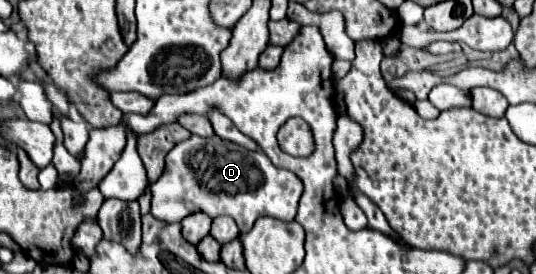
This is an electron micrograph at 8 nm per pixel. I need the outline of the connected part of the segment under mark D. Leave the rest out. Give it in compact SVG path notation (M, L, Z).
M192 135L190 139L180 141L166 155L164 173L150 189L150 213L160 221L180 223L184 217L204 211L212 219L222 215L232 217L242 233L248 233L260 217L292 221L302 195L302 183L294 173L274 167L260 151L248 151L216 135Z

